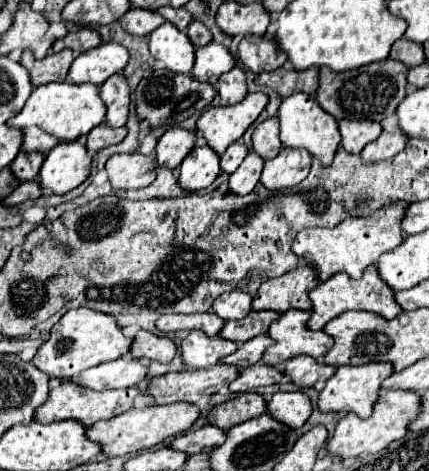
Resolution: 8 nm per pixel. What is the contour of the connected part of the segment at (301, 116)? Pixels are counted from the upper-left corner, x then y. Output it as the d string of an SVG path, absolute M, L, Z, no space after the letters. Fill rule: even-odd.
M292 94L282 100L278 108L278 120L280 120L280 142L284 148L304 148L308 150L322 166L332 164L336 150L340 146L340 132L338 122L324 112L314 96L310 94Z

